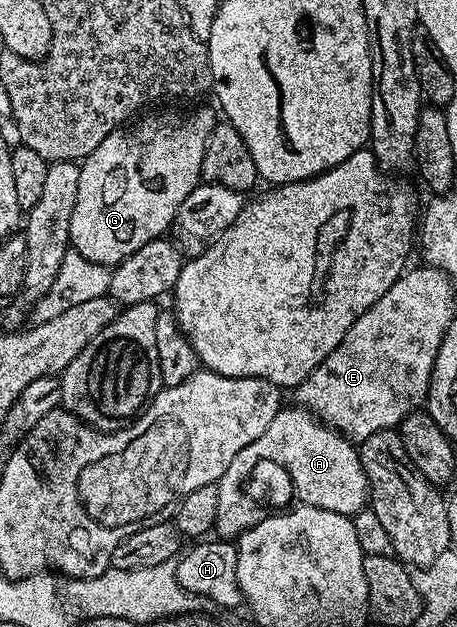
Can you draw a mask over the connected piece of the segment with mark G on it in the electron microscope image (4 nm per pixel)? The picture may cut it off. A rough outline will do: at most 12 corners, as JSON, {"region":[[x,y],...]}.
{"region":[[216,110],[115,129],[79,165],[71,249],[114,267],[201,184]]}

